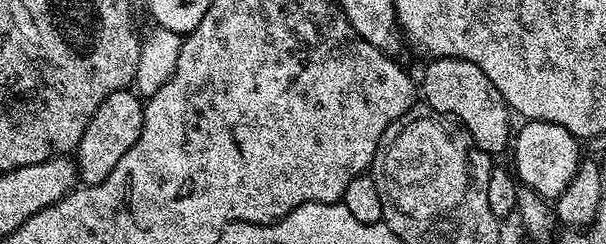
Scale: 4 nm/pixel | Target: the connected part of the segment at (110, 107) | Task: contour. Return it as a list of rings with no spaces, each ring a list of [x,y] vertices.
[[[130,90],[113,92],[100,102],[100,110],[96,110],[92,122],[88,122],[88,130],[84,130],[84,138],[80,138],[76,149],[78,178],[83,185],[104,182],[104,178],[112,174],[116,162],[136,146],[142,129],[143,107],[143,101]]]

